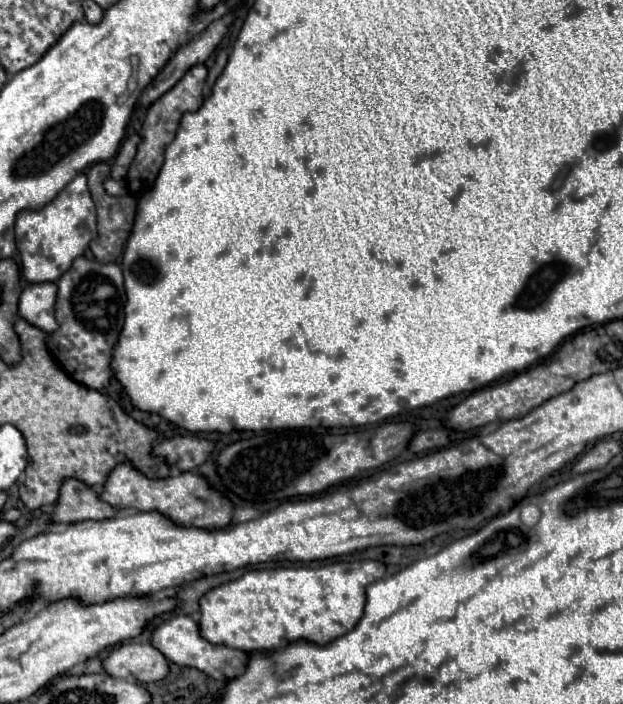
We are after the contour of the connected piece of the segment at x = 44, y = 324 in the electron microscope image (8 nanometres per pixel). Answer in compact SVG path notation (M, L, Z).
M31 284L23 290L19 300L19 314L33 326L55 332L57 320L53 316L53 304L57 302L57 286L49 284Z

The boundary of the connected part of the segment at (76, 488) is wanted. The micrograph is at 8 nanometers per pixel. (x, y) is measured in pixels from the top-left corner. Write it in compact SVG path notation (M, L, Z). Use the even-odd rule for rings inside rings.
M67 478L61 486L61 496L53 512L53 522L83 522L83 520L105 520L113 518L117 510L109 506L101 496L77 478Z

